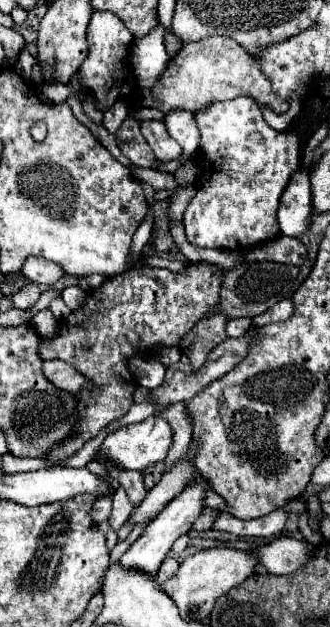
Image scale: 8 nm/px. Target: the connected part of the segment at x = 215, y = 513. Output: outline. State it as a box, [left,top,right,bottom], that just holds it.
[194,509,220,533]

